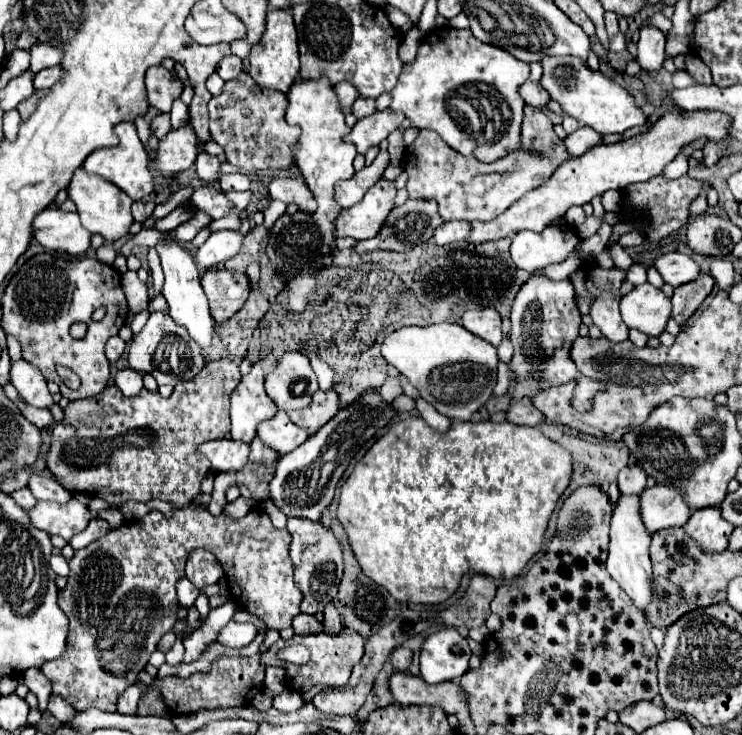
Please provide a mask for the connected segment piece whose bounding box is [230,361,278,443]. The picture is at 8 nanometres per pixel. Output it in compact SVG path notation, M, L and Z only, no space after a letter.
M258 361L230 395L230 433L236 441L250 443L256 437L256 425L260 421L272 419L278 411L274 401L264 391L264 379L266 371Z

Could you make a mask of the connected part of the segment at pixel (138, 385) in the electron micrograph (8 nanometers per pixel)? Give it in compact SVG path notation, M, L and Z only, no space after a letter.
M126 367L126 369L120 369L116 373L116 379L114 379L116 387L124 393L124 397L132 397L136 393L142 391L144 383L142 383L142 373L136 373L134 369Z

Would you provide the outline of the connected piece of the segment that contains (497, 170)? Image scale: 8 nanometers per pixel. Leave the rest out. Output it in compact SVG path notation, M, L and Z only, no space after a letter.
M534 109L524 117L522 143L536 149L542 155L528 155L516 151L496 163L480 163L474 157L462 157L458 151L448 147L434 131L420 131L418 139L406 149L406 189L412 199L436 199L442 219L464 219L464 221L492 221L504 213L512 203L524 197L528 191L546 183L552 173L570 159L562 139L554 133L550 119Z

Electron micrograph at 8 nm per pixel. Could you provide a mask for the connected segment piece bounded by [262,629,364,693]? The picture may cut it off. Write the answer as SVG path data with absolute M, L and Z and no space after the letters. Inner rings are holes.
M344 629L340 635L332 637L332 635L326 635L326 633L316 633L316 635L294 635L290 641L284 641L284 639L278 639L262 657L262 665L268 667L268 665L278 665L278 667L284 667L286 669L286 681L288 685L298 691L298 693L306 693L310 687L314 687L316 683L324 683L324 685L330 685L330 687L340 687L340 685L346 685L348 679L350 679L350 673L352 673L352 667L356 663L360 663L364 655L364 639L354 633L352 629ZM296 643L302 643L308 647L310 651L310 663L302 665L302 667L296 667L296 665L290 665L290 663L284 663L276 657L278 649L282 647L288 647L288 645L296 645Z

